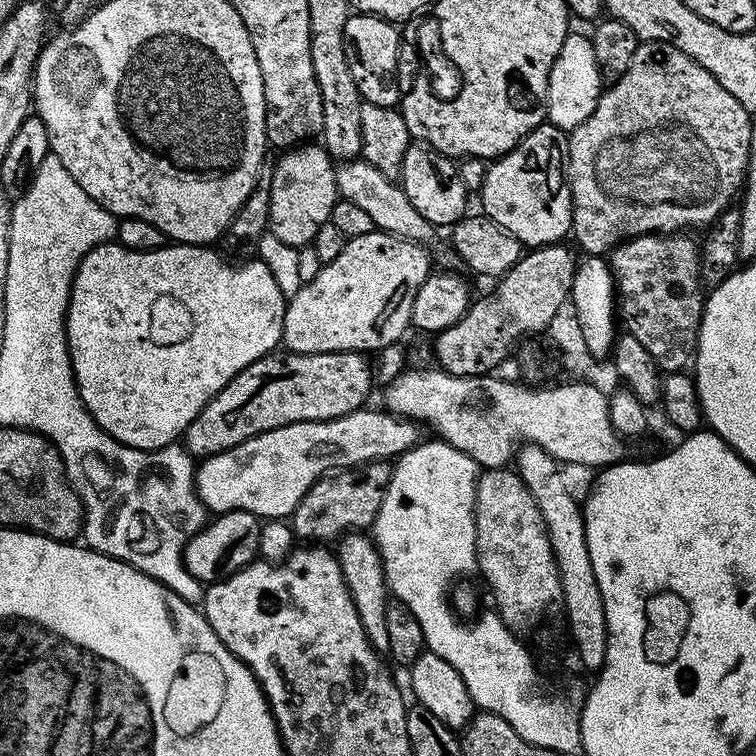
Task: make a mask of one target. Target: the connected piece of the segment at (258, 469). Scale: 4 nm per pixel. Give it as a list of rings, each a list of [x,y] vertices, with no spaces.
[[[365,406],[358,412],[351,412],[333,420],[294,422],[290,426],[266,430],[230,450],[203,457],[196,470],[198,498],[212,514],[246,510],[261,518],[288,518],[295,512],[298,502],[302,502],[304,495],[316,485],[317,480],[331,473],[337,466],[355,466],[366,464],[370,460],[391,461],[421,443],[422,428],[417,421],[393,416],[387,410],[371,412],[370,408]]]

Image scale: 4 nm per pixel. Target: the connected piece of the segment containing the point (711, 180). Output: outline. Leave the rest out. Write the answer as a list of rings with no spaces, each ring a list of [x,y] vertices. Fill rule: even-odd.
[[[641,43],[640,49],[634,54],[634,62],[630,62],[630,70],[626,70],[622,78],[611,81],[603,89],[594,112],[568,136],[566,175],[572,191],[571,235],[576,236],[577,242],[580,243],[581,253],[603,257],[625,238],[692,230],[688,228],[703,229],[711,224],[718,218],[718,214],[726,211],[737,199],[738,193],[746,183],[750,142],[754,138],[752,120],[753,117],[742,106],[742,102],[738,102],[738,98],[734,98],[730,90],[722,87],[714,78],[714,74],[698,66],[698,62],[694,62],[686,54],[682,54],[682,50],[672,44]]]

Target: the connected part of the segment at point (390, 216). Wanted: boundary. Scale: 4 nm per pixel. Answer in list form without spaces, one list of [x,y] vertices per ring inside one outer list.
[[[357,158],[341,163],[336,168],[337,190],[343,199],[355,202],[362,210],[367,210],[370,218],[374,218],[377,229],[382,232],[390,232],[393,236],[401,236],[407,240],[413,240],[416,244],[431,245],[437,229],[414,206],[410,198],[400,189],[397,181],[386,178],[382,170],[374,170],[364,159]]]

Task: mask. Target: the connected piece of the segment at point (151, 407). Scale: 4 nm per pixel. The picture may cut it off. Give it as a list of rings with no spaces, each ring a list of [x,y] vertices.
[[[109,242],[106,244],[100,244],[94,250],[90,250],[90,254],[86,254],[82,258],[82,262],[78,266],[76,271],[76,277],[72,283],[72,293],[68,299],[68,317],[64,319],[64,333],[68,339],[68,353],[70,354],[70,362],[72,363],[72,369],[74,370],[74,378],[76,379],[76,389],[78,394],[82,398],[82,402],[86,406],[88,413],[94,418],[94,422],[98,422],[98,426],[102,430],[106,430],[106,434],[110,434],[118,442],[122,442],[126,446],[131,448],[137,448],[138,450],[146,450],[147,452],[153,452],[159,448],[166,448],[169,444],[177,443],[183,437],[184,432],[190,426],[190,422],[194,422],[194,418],[200,416],[200,411],[206,407],[213,398],[221,392],[222,389],[231,382],[232,379],[238,375],[242,369],[246,366],[250,366],[258,358],[269,355],[277,351],[278,345],[284,338],[284,306],[286,298],[282,294],[282,290],[278,290],[278,282],[274,282],[274,274],[270,274],[268,267],[263,264],[258,258],[252,258],[245,264],[231,264],[228,260],[223,260],[218,253],[215,252],[215,247],[205,246],[202,244],[178,244],[175,242],[169,243],[163,248],[155,248],[149,252],[139,252],[138,250],[130,250],[129,248],[123,248],[118,242]]]

